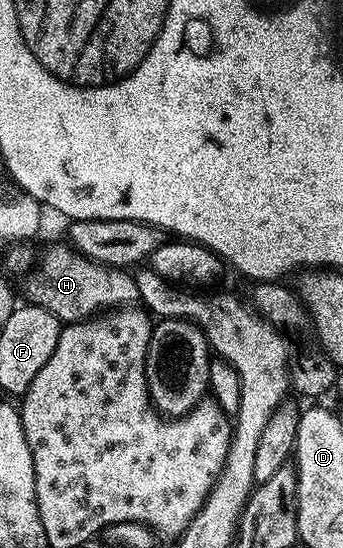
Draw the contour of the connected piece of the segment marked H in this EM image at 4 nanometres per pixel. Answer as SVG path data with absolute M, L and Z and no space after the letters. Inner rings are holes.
M66 245L51 249L44 267L27 287L26 295L33 306L48 309L63 325L85 323L111 309L139 302L136 281L129 270L102 267Z

